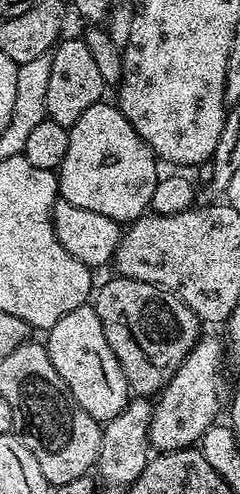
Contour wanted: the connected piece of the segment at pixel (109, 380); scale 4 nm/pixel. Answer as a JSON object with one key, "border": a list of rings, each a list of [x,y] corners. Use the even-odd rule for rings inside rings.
{"border":[[[86,304],[75,308],[75,312],[67,312],[59,324],[55,324],[47,332],[47,345],[51,364],[55,364],[55,372],[63,376],[63,384],[75,396],[77,403],[98,422],[110,422],[119,412],[125,410],[125,405],[131,401],[131,391],[123,376],[123,368],[119,368],[119,360],[115,360],[115,352],[111,352],[111,344],[107,344],[107,336],[103,336],[103,324],[99,324],[99,316],[92,305]]]}

